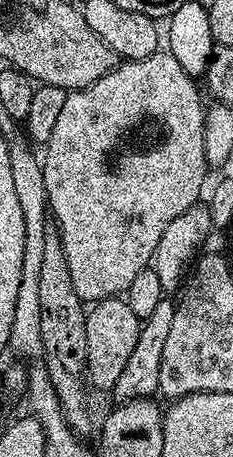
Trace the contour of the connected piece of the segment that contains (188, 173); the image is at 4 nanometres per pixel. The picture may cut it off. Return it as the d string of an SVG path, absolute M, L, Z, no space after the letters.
M160 49L147 59L131 59L123 62L117 69L110 71L91 87L83 87L81 91L67 94L64 109L60 109L60 117L52 129L52 137L44 144L46 159L41 160L46 186L46 201L49 214L58 228L58 236L64 245L64 257L68 257L68 269L72 273L72 285L78 296L84 301L112 299L125 293L140 271L151 266L160 237L176 217L180 217L189 207L197 204L202 198L202 186L206 183L208 166L204 147L204 125L207 108L202 103L202 95L198 92L196 79L180 67L175 57L166 49Z

